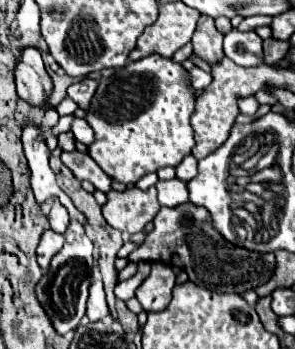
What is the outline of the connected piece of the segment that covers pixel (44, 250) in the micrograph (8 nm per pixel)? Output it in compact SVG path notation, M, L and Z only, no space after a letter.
M47 229L43 235L41 235L41 241L39 241L39 247L37 247L37 263L43 271L47 271L49 267L49 261L51 257L59 251L59 247L63 247L63 235Z

